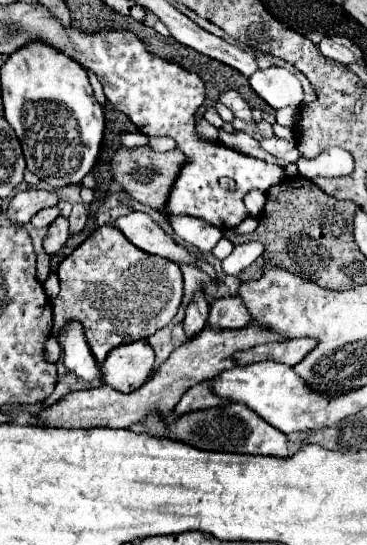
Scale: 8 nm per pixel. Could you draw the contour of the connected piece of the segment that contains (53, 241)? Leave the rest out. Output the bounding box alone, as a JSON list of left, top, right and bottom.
[44,217,68,255]

